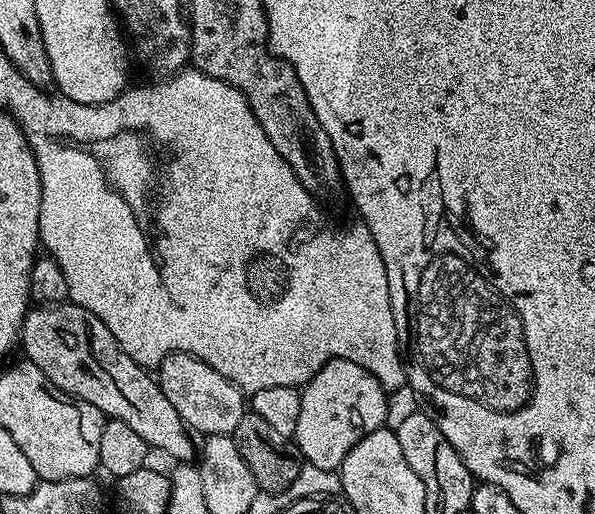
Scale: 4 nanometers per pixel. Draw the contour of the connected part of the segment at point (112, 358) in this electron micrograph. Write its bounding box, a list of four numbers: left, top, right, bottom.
[20,302,195,462]

